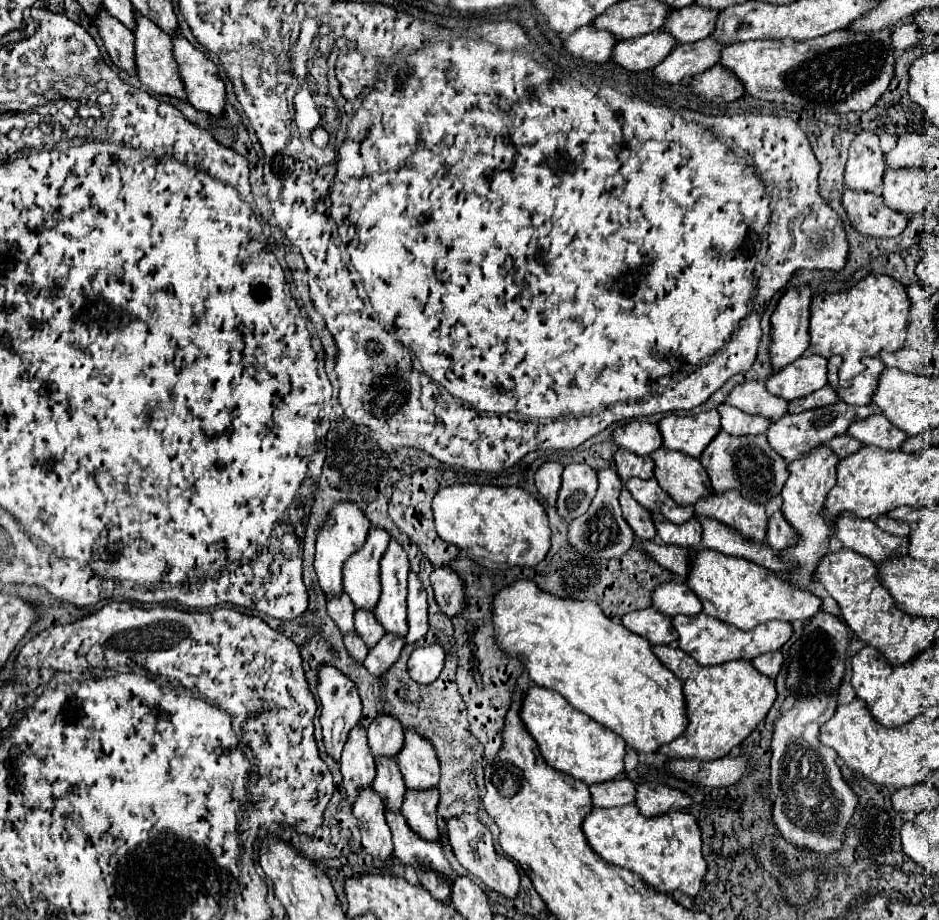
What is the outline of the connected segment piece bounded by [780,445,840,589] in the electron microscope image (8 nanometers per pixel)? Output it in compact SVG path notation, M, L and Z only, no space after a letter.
M818 445L818 447L810 449L808 453L804 453L802 457L788 463L790 477L782 489L782 499L784 499L782 513L790 521L790 525L794 525L794 529L800 533L800 539L794 547L788 547L780 553L782 553L782 557L786 557L786 561L798 561L798 569L794 573L790 573L790 577L784 577L784 579L802 589L804 589L804 585L808 585L812 581L812 573L814 573L818 561L822 559L822 555L828 553L830 527L822 519L820 511L822 511L828 491L836 483L838 461L840 461L840 457L836 453L832 453L832 449L828 445Z

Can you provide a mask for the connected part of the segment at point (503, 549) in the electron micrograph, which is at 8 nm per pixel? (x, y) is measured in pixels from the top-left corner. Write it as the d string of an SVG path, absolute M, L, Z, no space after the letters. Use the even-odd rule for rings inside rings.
M450 485L432 499L434 525L442 541L456 545L486 569L534 567L550 549L550 527L544 507L522 487L496 485Z

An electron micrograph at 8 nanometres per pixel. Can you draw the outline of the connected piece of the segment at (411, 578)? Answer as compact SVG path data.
M410 571L408 575L408 635L406 643L416 643L428 631L428 603L420 577Z

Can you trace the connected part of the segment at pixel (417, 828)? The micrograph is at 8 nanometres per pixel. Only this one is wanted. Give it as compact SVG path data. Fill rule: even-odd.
M438 787L430 789L406 789L402 813L414 833L428 841L438 841L436 827L436 807L438 807Z

